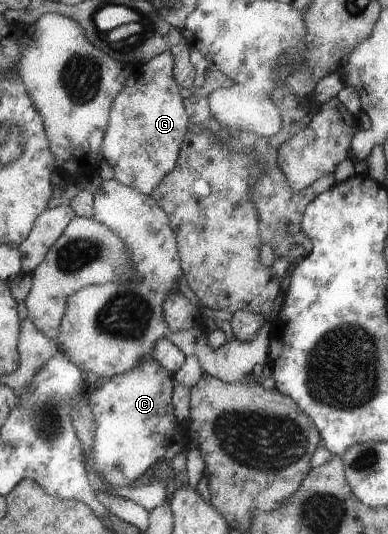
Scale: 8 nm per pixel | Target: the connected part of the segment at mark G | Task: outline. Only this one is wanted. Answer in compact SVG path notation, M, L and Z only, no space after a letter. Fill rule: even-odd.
M163 51L148 62L133 66L131 71L131 79L115 96L116 104L112 104L112 120L108 120L106 132L103 134L104 160L112 168L114 179L136 192L150 195L163 176L178 162L179 151L182 150L191 121L184 108L183 99L178 94L180 86L174 79L174 60L170 51Z

